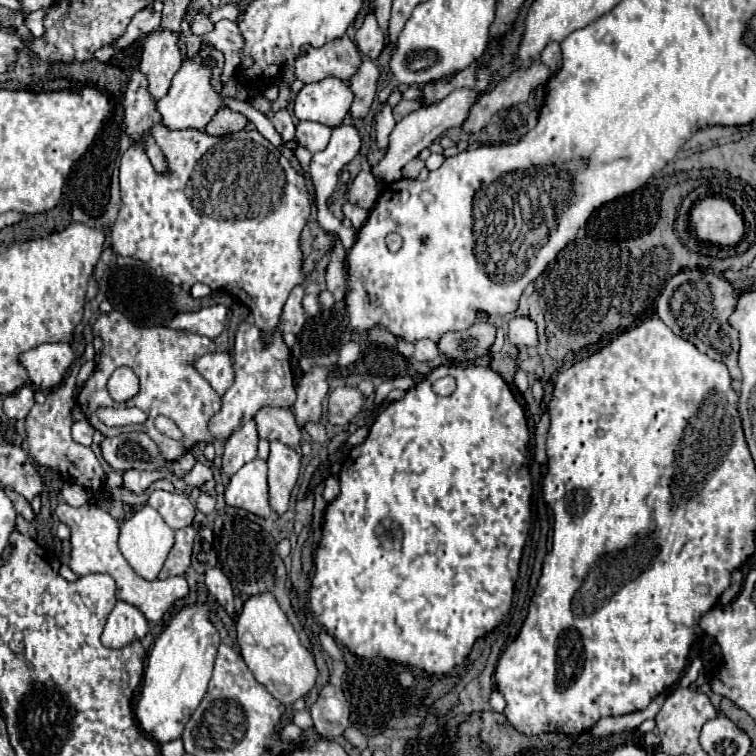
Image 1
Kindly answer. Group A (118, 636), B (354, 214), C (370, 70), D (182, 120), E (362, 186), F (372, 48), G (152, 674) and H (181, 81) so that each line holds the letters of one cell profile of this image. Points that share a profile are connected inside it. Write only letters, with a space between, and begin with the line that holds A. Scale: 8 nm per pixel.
A
B
C
D H
E
F
G

